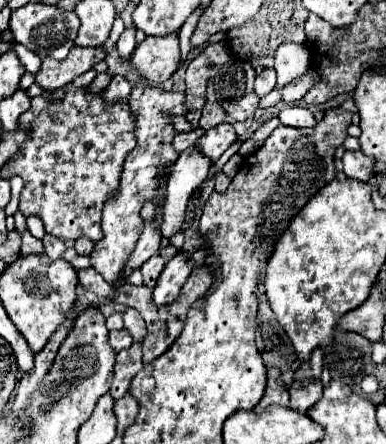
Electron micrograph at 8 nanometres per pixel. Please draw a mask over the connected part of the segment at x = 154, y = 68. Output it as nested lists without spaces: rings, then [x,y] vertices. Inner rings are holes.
[[[179,35],[147,37],[131,55],[131,65],[151,85],[161,85],[181,67]]]

